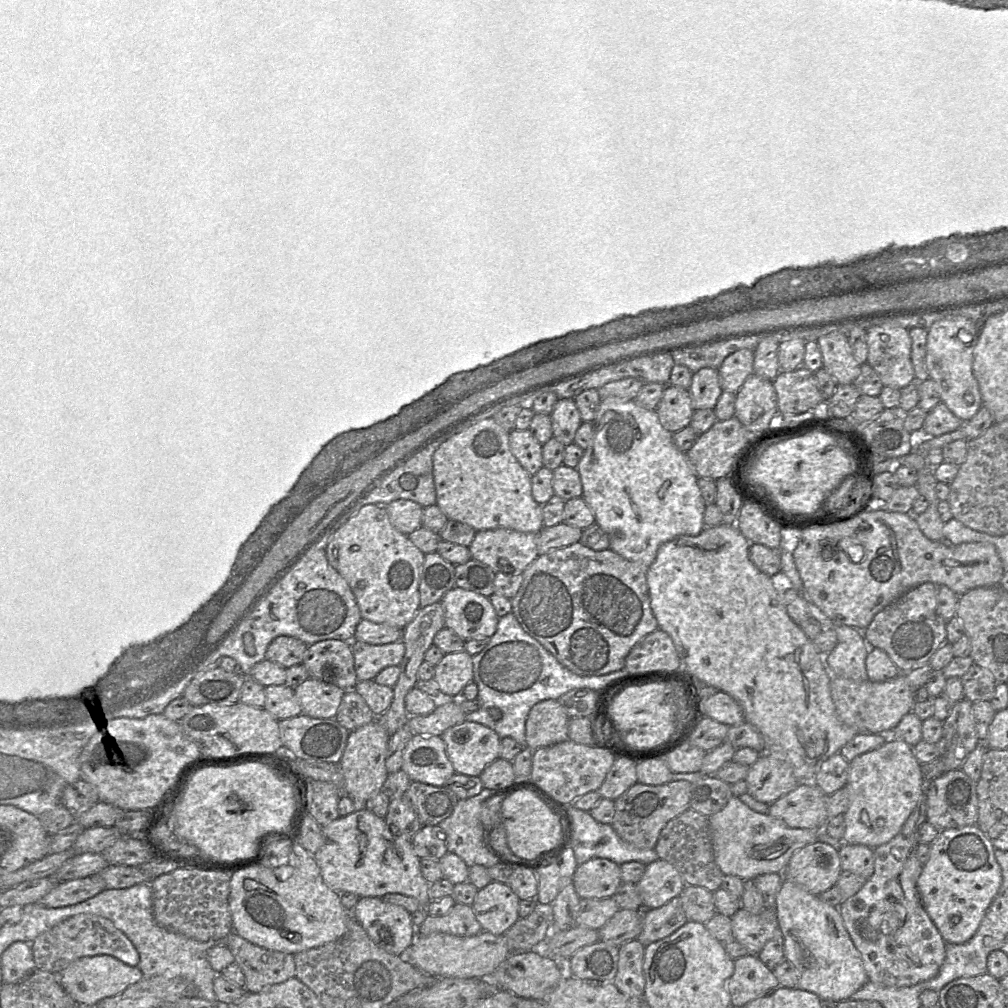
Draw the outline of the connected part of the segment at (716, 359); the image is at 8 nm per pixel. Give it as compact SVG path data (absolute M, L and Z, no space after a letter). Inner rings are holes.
M752 336L685 347L671 352L676 365L687 367L693 374L702 368L719 369L723 361L741 349L755 351L762 339L767 336Z

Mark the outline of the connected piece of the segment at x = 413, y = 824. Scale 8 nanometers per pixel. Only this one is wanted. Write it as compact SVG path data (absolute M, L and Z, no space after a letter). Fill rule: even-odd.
M404 795L390 801L385 821L394 835L409 841L422 827Z

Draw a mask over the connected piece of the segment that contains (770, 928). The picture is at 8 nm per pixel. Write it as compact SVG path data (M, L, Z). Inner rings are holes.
M741 907L731 917L731 922L734 940L744 945L749 954L758 955L765 944L780 933L774 907L765 907L758 914Z

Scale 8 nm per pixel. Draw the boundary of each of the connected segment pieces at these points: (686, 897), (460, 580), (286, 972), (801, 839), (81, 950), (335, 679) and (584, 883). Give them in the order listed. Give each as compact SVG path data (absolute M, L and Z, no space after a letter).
M686 885L678 897L688 921L705 924L716 914L713 892L706 888Z
M471 558L464 564L455 565L455 586L489 598L494 594L495 574L489 566Z
M234 931L226 937L226 946L244 973L248 993L262 992L295 977L294 954L262 948Z
M732 796L717 813L708 817L715 862L724 875L754 880L768 873L783 873L792 855L818 841L822 829L791 828L784 821L755 812L739 797Z
M87 913L72 916L40 934L31 943L31 948L36 968L54 974L82 957L110 955L129 966L138 966L140 960L139 953L129 938L109 919Z
M323 640L309 645L302 664L310 678L344 691L354 689L358 682L351 641Z
M592 858L578 865L573 875L581 899L612 897L622 883L620 865L606 858Z

